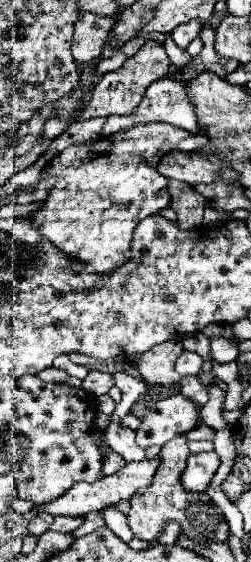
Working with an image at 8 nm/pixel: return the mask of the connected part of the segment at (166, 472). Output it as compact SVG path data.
M174 438L162 448L162 452L160 452L162 462L154 474L152 484L148 488L144 488L140 494L134 494L134 498L130 498L132 508L128 514L128 526L136 538L146 540L150 544L160 536L160 532L166 528L168 522L180 524L180 530L190 540L228 542L230 528L228 528L228 522L224 518L224 512L210 500L210 496L206 492L188 492L180 484L180 476L186 468L186 460L190 456L186 442L188 442L186 438Z

